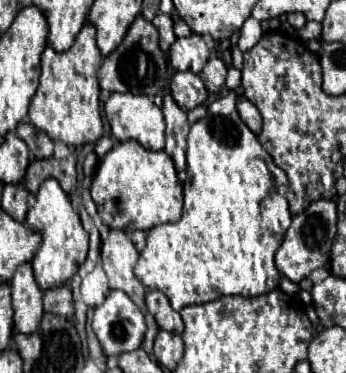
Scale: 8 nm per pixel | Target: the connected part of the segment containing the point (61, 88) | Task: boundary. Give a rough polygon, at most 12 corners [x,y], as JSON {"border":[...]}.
{"border":[[83,26],[47,46],[29,122],[69,148],[103,136],[103,56]]}

